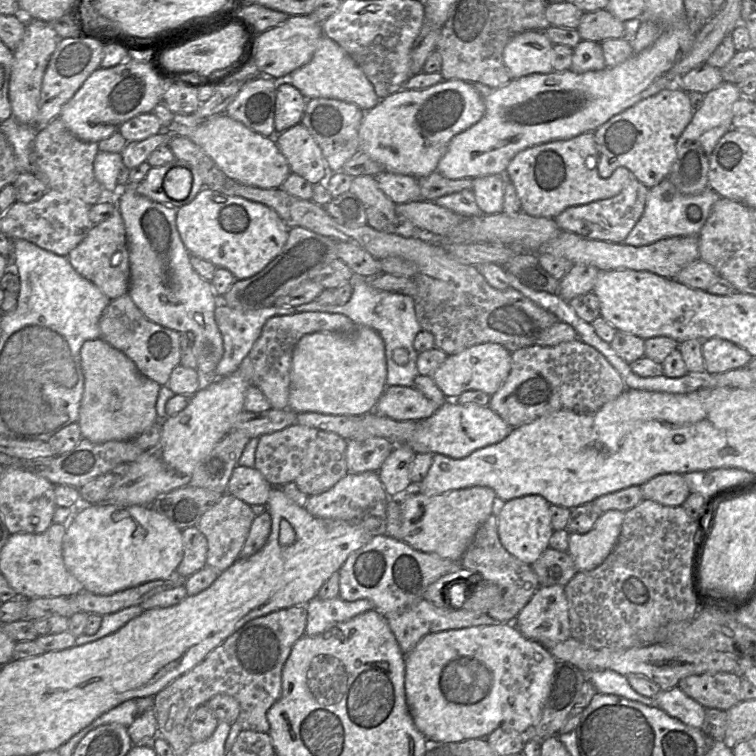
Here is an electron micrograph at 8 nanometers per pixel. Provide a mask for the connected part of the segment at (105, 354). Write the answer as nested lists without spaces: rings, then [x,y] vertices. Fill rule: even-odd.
[[[97,338],[86,340],[83,343],[80,349],[80,359],[84,373],[84,392],[77,424],[83,438],[93,443],[135,439],[145,429],[158,421],[155,404],[161,385],[144,376],[135,363],[124,353],[101,338]]]

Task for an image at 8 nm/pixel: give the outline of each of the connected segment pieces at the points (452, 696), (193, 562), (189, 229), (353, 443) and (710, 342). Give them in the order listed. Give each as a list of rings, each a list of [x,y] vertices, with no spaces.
[[[513,623],[429,633],[406,655],[407,705],[415,726],[430,744],[486,738],[498,728],[528,736],[540,718],[556,662],[547,648],[523,636]]]
[[[196,526],[182,530],[182,541],[184,556],[176,569],[176,575],[187,578],[207,565],[208,543]]]
[[[209,187],[201,189],[190,203],[177,209],[176,225],[191,255],[209,261],[216,267],[226,268],[237,280],[250,278],[262,271],[281,252],[289,235],[289,227],[272,208]]]
[[[381,437],[347,440],[346,464],[348,473],[378,472],[395,446],[390,440]]]
[[[721,338],[702,340],[702,354],[705,372],[710,375],[743,368],[753,359],[742,347]]]

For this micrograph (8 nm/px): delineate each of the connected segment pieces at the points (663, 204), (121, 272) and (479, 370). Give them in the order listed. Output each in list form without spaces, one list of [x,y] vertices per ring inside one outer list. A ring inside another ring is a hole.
[[[665,179],[657,186],[649,189],[644,212],[624,243],[631,246],[645,246],[671,237],[698,236],[713,205],[720,198],[710,187],[698,195],[683,195],[668,179]],[[691,205],[700,208],[701,219],[699,221],[691,221],[688,218],[687,209]]]
[[[118,207],[107,220],[96,224],[67,258],[81,276],[95,284],[110,300],[129,293],[128,241],[124,220]]]
[[[497,343],[473,345],[457,354],[448,355],[436,369],[432,379],[448,400],[455,400],[465,391],[483,391],[490,396],[506,381],[511,370],[511,352]]]

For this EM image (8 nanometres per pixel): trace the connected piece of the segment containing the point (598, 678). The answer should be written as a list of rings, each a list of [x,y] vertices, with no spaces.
[[[594,670],[586,673],[586,677],[597,689],[597,692],[613,694],[650,707],[657,707],[654,698],[648,698],[637,693],[629,684],[626,676],[613,670]]]

